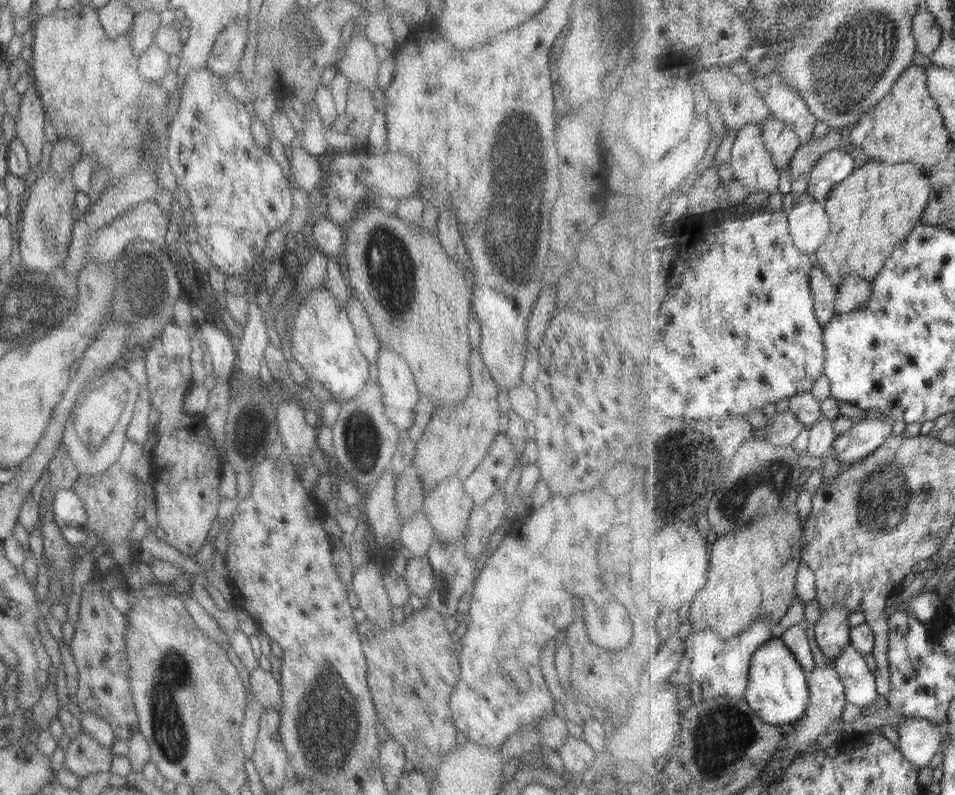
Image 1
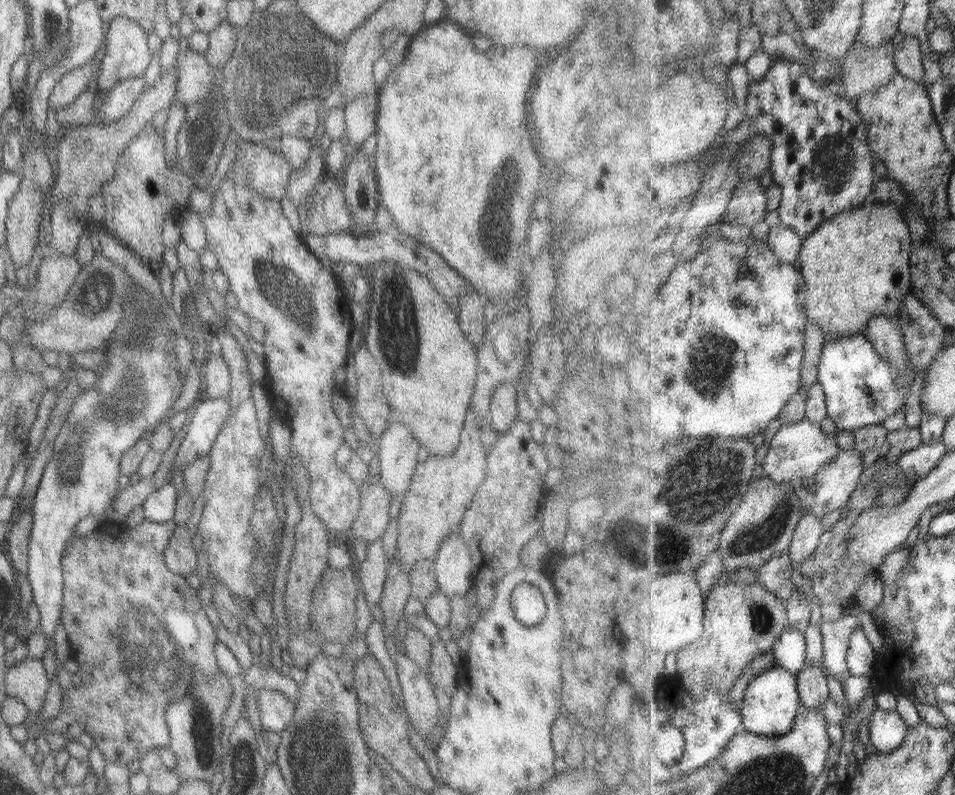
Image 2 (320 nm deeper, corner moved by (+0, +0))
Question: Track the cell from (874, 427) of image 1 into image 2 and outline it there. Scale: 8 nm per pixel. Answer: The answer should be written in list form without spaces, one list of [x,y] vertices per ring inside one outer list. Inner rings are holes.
[[[846,449],[839,452],[835,461],[823,467],[815,478],[817,490],[814,500],[807,504],[807,511],[823,518],[832,510],[843,509],[859,485],[863,474],[863,454],[857,449]]]

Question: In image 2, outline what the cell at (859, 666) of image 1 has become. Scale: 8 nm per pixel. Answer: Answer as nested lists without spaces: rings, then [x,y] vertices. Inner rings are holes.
[[[844,615],[836,621],[822,624],[824,664],[842,685],[847,680],[854,680],[848,672],[847,657],[850,638],[857,626],[861,626],[861,622],[853,615]]]

